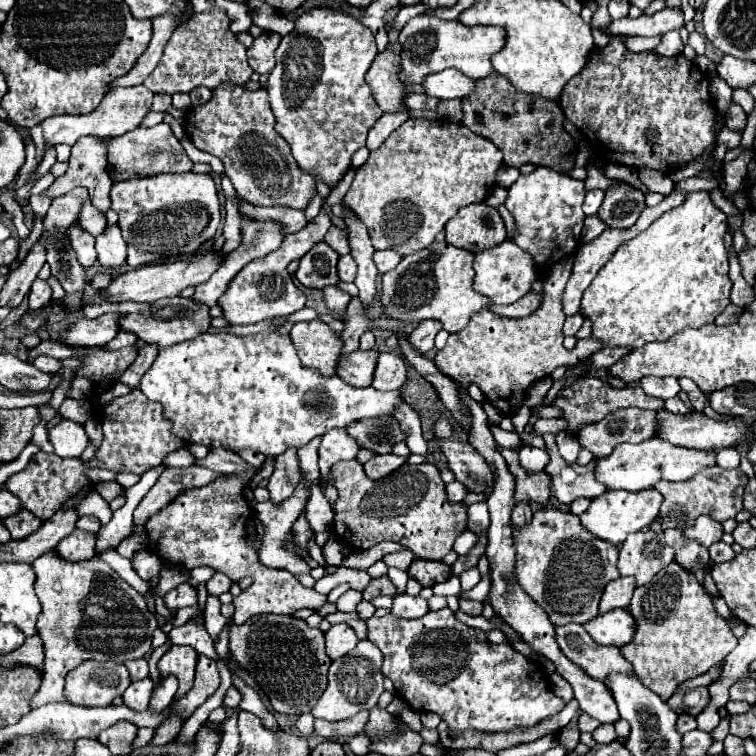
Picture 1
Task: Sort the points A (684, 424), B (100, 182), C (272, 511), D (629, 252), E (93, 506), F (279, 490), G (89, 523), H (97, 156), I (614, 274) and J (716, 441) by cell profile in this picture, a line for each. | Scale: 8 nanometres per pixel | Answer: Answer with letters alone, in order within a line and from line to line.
A J
B H
C
D I
E
F
G

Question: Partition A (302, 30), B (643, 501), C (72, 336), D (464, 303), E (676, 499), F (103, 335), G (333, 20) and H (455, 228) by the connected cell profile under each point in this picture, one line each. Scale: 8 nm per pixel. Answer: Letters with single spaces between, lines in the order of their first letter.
A G
B
C F
D
E
H

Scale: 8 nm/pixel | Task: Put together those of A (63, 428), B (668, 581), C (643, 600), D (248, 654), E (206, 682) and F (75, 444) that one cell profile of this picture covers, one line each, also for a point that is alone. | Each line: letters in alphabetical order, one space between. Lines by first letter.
A F
B C
D
E

